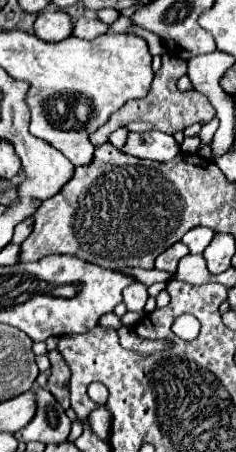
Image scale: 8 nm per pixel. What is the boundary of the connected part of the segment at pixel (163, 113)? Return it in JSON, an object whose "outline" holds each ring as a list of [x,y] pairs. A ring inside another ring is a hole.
{"outline":[[[164,53],[162,55],[162,67],[160,71],[156,73],[154,81],[152,81],[152,89],[150,93],[144,97],[144,99],[134,99],[130,103],[126,103],[120,111],[116,111],[94,135],[92,135],[92,143],[94,145],[102,145],[108,141],[108,135],[112,131],[116,131],[118,127],[124,127],[132,121],[148,121],[152,123],[158,131],[164,131],[168,135],[174,135],[178,131],[184,131],[186,127],[190,127],[192,123],[200,123],[200,125],[206,125],[208,121],[214,119],[216,115],[216,109],[214,105],[210,103],[210,99],[204,95],[204,93],[198,93],[198,91],[184,91],[180,93],[177,87],[178,77],[181,77],[187,73],[187,62],[170,55],[170,53]]]}

